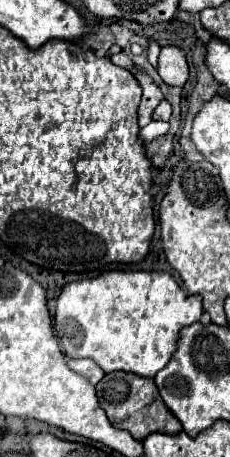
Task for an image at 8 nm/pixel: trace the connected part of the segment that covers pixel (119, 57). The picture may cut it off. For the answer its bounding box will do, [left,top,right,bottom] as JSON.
[108,52,136,72]

